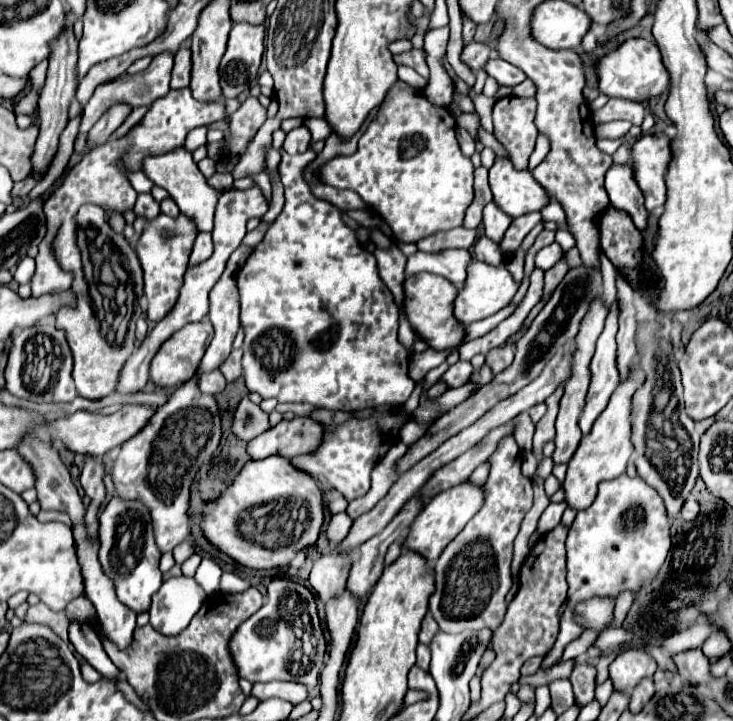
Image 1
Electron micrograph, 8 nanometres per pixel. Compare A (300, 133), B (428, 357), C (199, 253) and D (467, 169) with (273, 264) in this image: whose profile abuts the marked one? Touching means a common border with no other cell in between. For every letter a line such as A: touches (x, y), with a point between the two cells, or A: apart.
A: touches (290, 153)
B: touches (408, 371)
C: apart
D: touches (384, 282)

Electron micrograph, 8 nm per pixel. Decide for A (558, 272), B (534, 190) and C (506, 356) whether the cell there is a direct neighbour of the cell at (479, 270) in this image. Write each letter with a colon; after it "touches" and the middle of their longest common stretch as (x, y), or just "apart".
A: apart
B: apart
C: apart

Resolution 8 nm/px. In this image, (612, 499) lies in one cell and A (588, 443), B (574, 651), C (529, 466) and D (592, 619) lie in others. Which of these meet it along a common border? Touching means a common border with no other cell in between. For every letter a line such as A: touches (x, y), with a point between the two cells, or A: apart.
A: touches (596, 491)
B: touches (567, 644)
C: apart
D: touches (583, 600)

